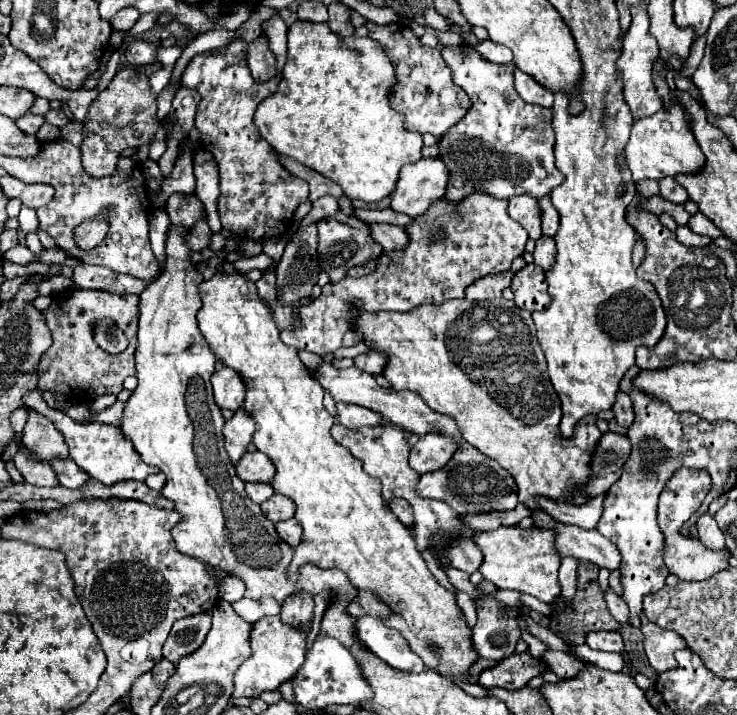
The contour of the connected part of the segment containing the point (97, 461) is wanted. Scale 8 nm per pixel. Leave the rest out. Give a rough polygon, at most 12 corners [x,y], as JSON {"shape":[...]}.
{"shape":[[26,392],[64,434],[70,458],[94,480],[144,480],[142,462],[118,426],[82,424]]}

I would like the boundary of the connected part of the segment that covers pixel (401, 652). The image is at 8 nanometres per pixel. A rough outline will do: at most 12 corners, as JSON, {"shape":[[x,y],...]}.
{"shape":[[356,620],[356,636],[396,670],[422,672],[422,658],[382,620]]}

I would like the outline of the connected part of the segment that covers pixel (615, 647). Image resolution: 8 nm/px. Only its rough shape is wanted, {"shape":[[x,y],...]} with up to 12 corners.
{"shape":[[590,632],[586,644],[592,650],[624,652],[616,632]]}

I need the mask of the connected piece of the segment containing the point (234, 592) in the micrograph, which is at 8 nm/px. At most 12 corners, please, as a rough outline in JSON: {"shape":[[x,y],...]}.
{"shape":[[236,576],[216,578],[218,600],[236,602],[244,584]]}

